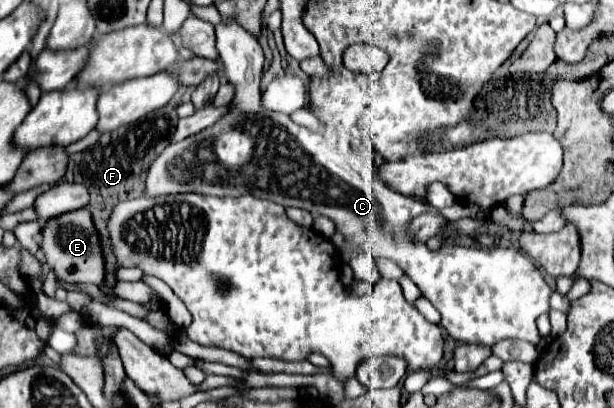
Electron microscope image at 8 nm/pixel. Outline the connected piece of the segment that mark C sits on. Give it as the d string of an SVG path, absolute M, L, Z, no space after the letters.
M219 23L215 27L217 33L217 51L219 59L223 63L223 77L229 85L235 89L235 97L229 103L227 115L223 115L215 125L189 135L187 139L169 145L167 151L163 151L149 167L147 181L145 181L145 195L159 197L159 195L171 195L171 193L199 193L199 195L215 195L215 197L241 197L241 195L253 195L257 199L271 199L283 207L299 207L309 211L311 215L325 215L347 235L349 241L353 241L361 251L373 255L373 257L387 257L395 261L407 277L421 289L423 297L427 297L433 307L441 313L441 325L453 339L461 339L465 343L483 343L483 345L495 345L503 339L523 339L533 343L535 347L541 341L541 335L537 331L537 317L543 313L549 313L551 309L557 309L561 313L567 313L571 309L571 299L565 295L553 293L553 289L545 283L539 269L517 249L513 247L463 247L463 245L443 245L439 251L427 249L423 243L415 243L413 239L407 239L407 223L413 217L435 211L449 221L457 221L466 217L485 218L492 209L483 208L474 203L457 202L452 207L438 210L429 203L407 199L403 195L393 193L385 183L381 183L375 177L363 179L359 173L349 169L349 159L341 155L337 149L329 147L327 141L297 123L293 123L285 113L267 111L261 105L261 73L263 73L263 49L259 41L243 31L239 23Z

